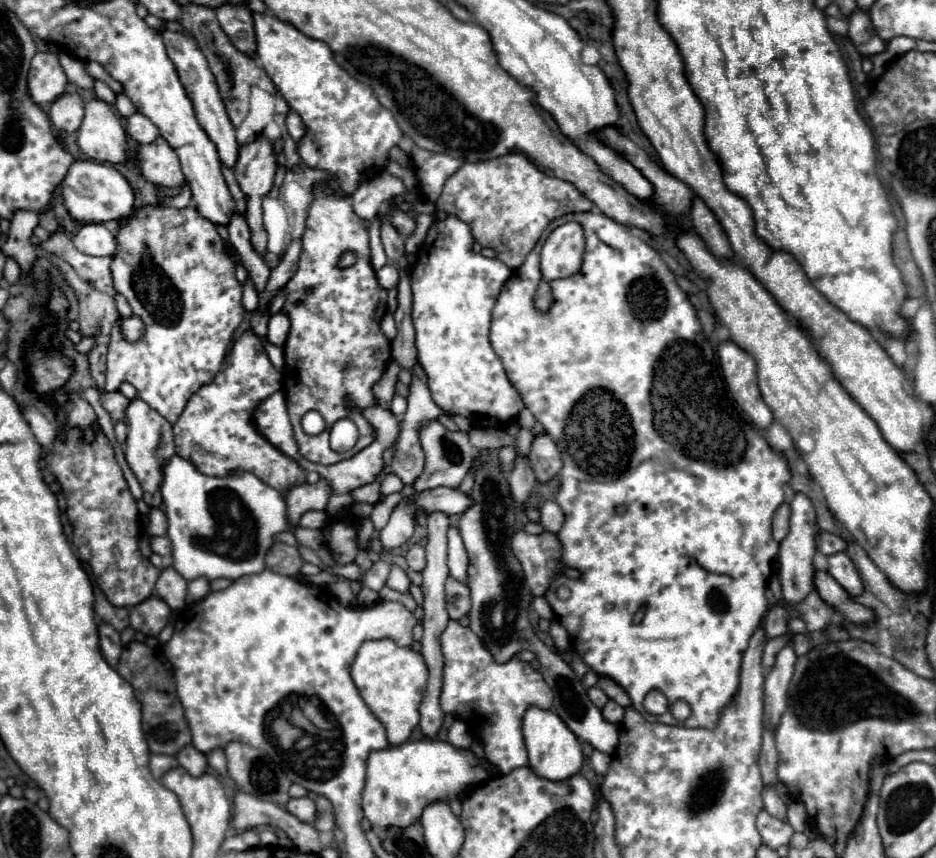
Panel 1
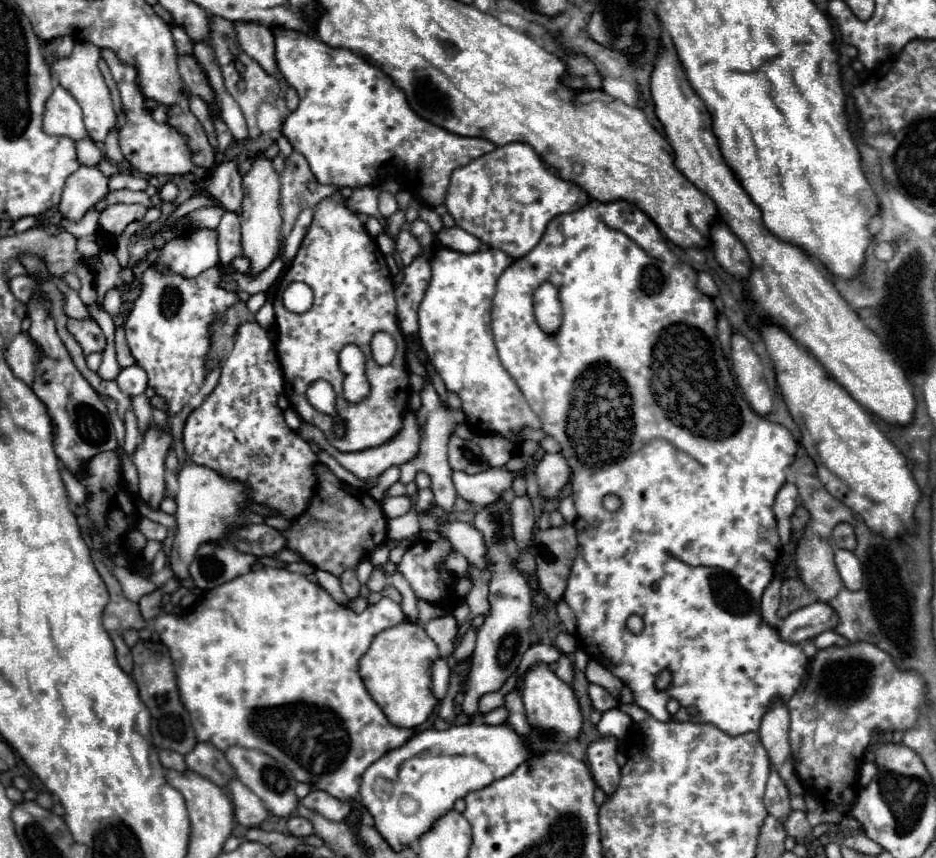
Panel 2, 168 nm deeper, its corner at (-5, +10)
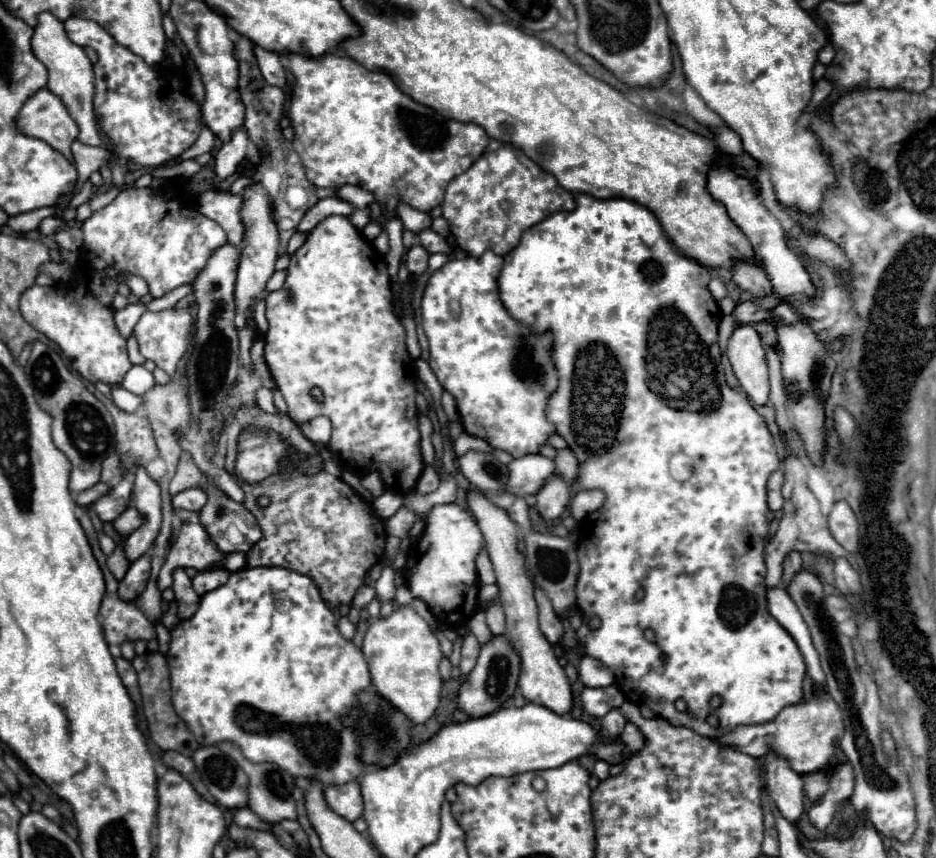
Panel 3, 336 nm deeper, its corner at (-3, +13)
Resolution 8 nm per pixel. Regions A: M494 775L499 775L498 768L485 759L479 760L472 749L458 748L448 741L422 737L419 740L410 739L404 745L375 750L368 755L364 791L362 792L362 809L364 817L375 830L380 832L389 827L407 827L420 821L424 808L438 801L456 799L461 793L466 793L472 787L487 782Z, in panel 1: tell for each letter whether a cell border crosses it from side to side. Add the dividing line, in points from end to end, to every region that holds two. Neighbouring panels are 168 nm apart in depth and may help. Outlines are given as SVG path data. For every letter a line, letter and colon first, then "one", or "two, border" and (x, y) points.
A: one

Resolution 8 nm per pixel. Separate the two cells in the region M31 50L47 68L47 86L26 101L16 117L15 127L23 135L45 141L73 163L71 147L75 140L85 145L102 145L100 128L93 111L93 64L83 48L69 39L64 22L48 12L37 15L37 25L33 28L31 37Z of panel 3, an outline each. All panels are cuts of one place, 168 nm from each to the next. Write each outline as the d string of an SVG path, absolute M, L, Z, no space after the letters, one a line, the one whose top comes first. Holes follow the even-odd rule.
M48 12L37 15L37 25L33 28L31 37L31 50L33 50L35 57L47 68L46 88L63 101L69 115L79 128L77 141L85 143L85 145L101 146L102 137L99 134L100 128L96 123L92 102L95 92L93 64L83 48L69 39L64 22L59 21L57 17Z
M41 89L26 101L16 117L15 127L23 135L45 141L52 149L66 157L67 160L74 162L71 147L72 143L77 140L79 128L71 115L69 115L63 101L57 95L51 93L49 89Z

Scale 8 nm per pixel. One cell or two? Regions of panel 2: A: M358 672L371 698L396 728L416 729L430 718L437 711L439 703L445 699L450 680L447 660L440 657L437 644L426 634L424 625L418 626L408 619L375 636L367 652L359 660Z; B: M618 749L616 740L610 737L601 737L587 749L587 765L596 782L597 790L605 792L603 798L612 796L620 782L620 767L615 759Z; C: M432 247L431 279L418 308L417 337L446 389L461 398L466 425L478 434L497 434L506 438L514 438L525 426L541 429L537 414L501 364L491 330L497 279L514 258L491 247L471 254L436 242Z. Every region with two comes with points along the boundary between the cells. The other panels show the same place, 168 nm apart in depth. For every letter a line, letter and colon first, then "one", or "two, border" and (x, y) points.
A: two, border (439, 657), (431, 664), (429, 669), (430, 690), (438, 704)
B: one
C: one

